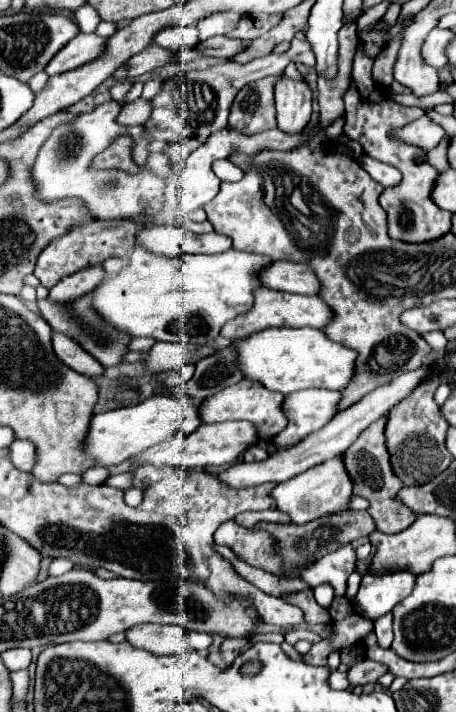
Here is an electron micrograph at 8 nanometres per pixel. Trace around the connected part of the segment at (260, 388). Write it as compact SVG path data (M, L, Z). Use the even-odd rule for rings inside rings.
M242 379L240 383L220 391L220 395L206 399L200 407L200 415L206 423L246 419L250 423L256 423L256 427L260 427L260 431L264 431L264 435L278 435L288 425L288 419L284 415L284 395L268 391L262 383L250 381L250 379Z

